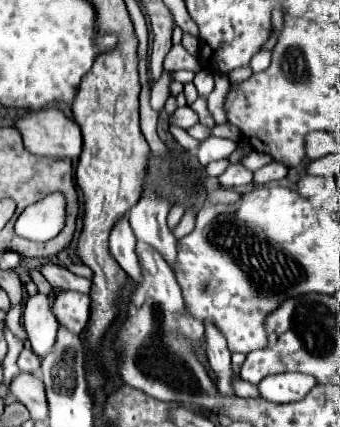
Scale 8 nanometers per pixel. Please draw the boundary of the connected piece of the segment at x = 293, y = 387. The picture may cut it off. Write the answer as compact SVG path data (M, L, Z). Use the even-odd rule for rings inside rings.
M275 374L259 382L259 396L269 402L297 402L317 384L309 374Z

